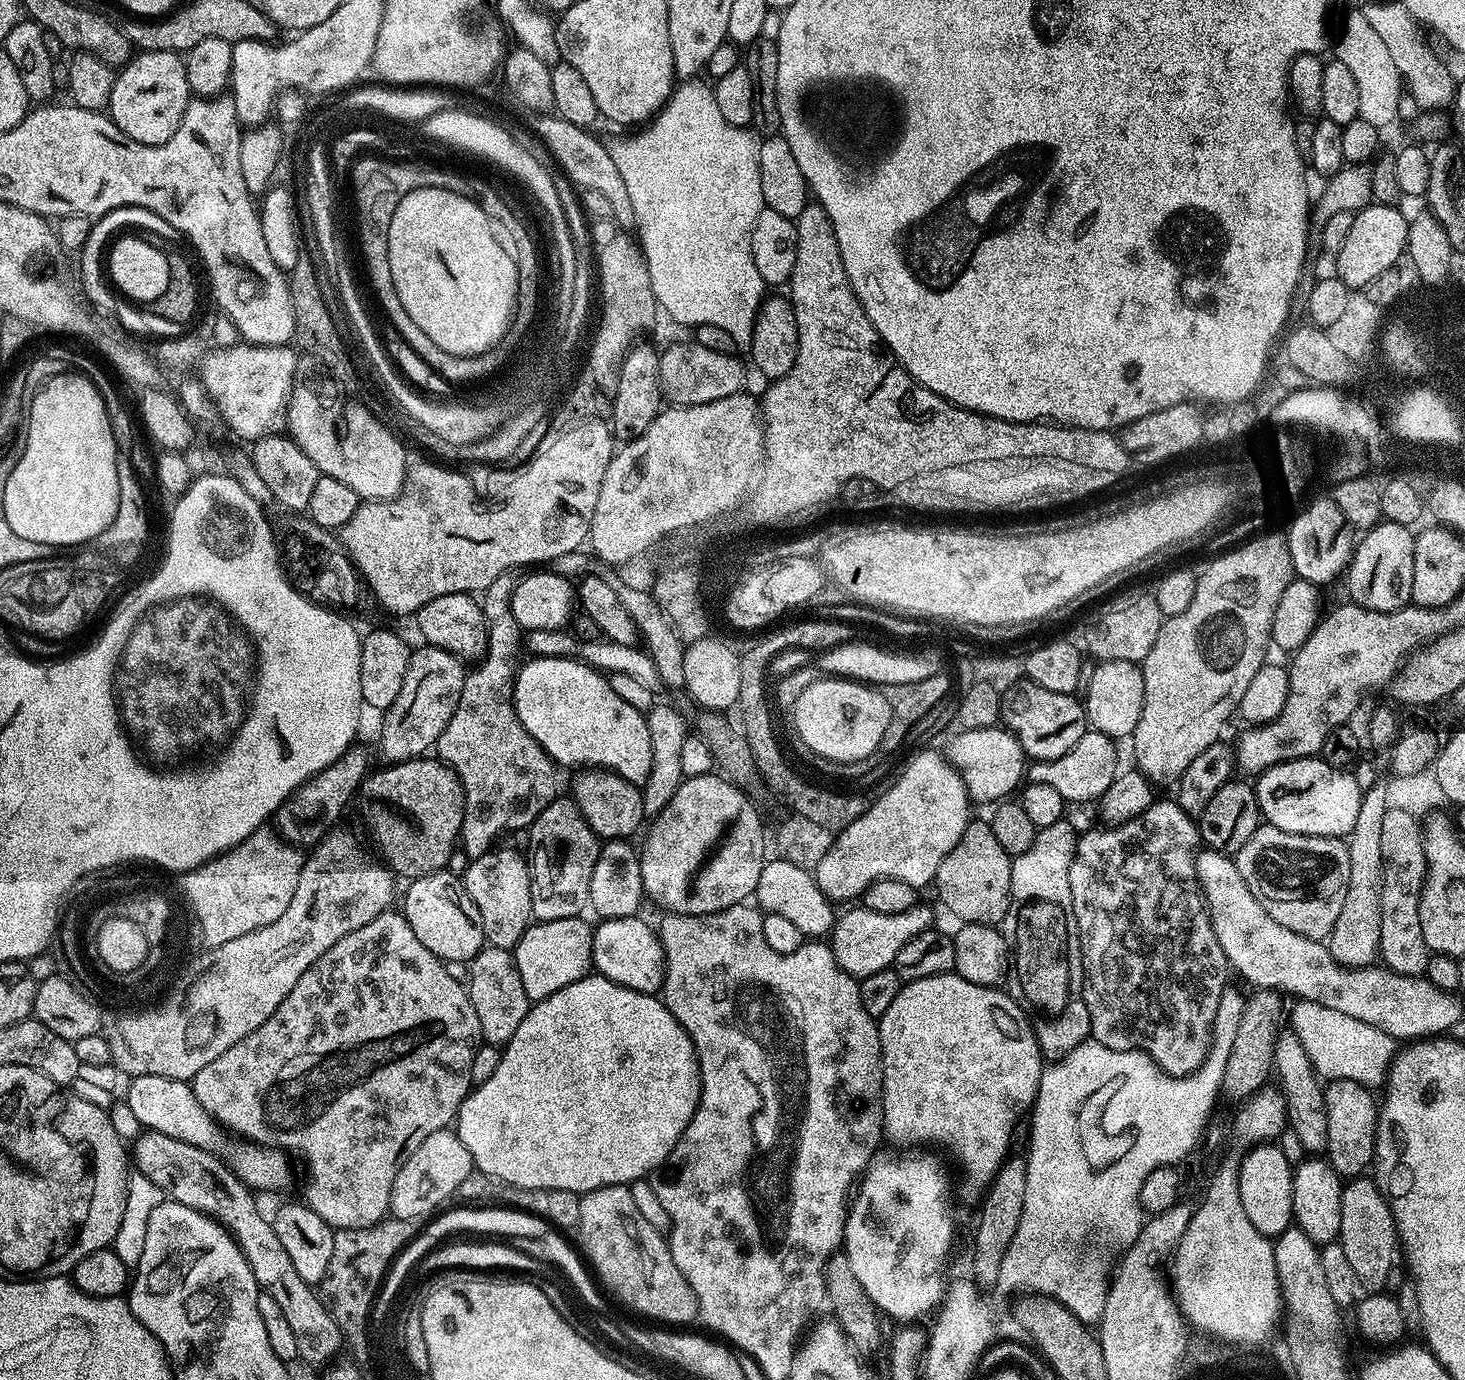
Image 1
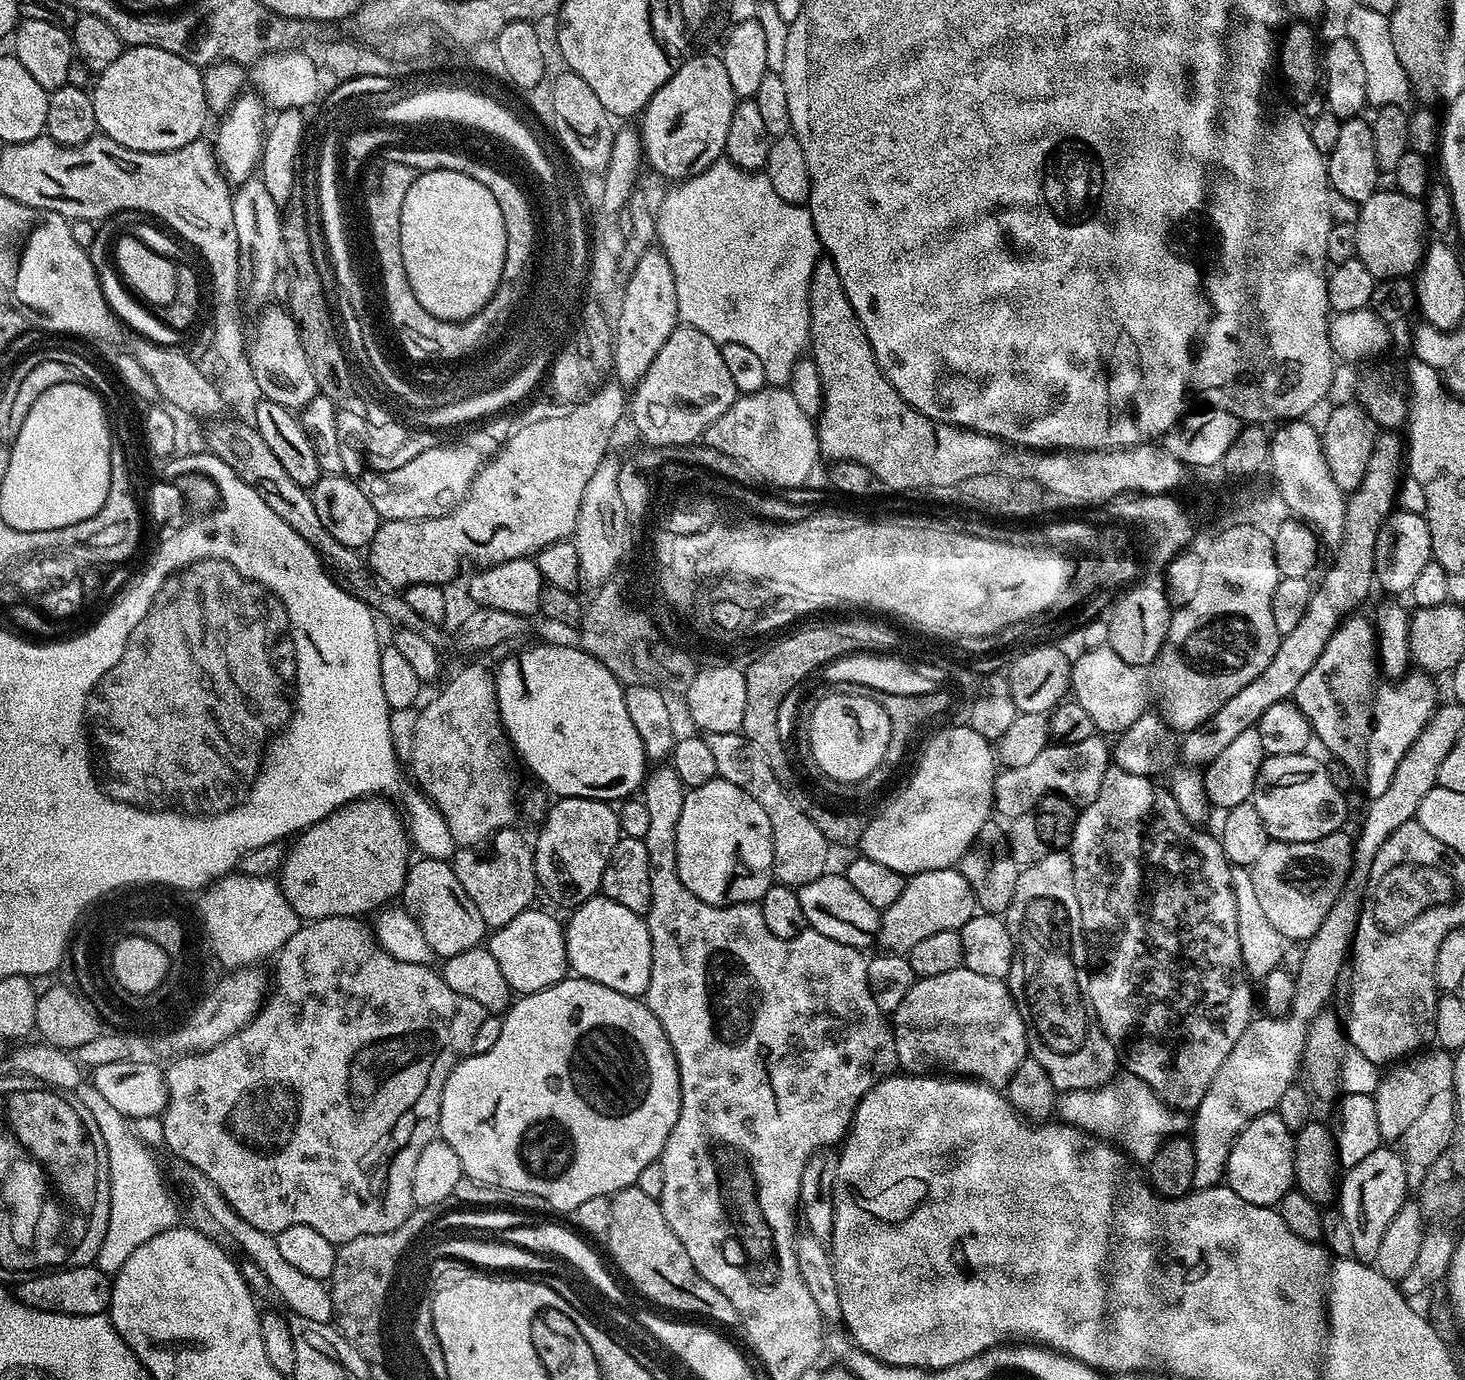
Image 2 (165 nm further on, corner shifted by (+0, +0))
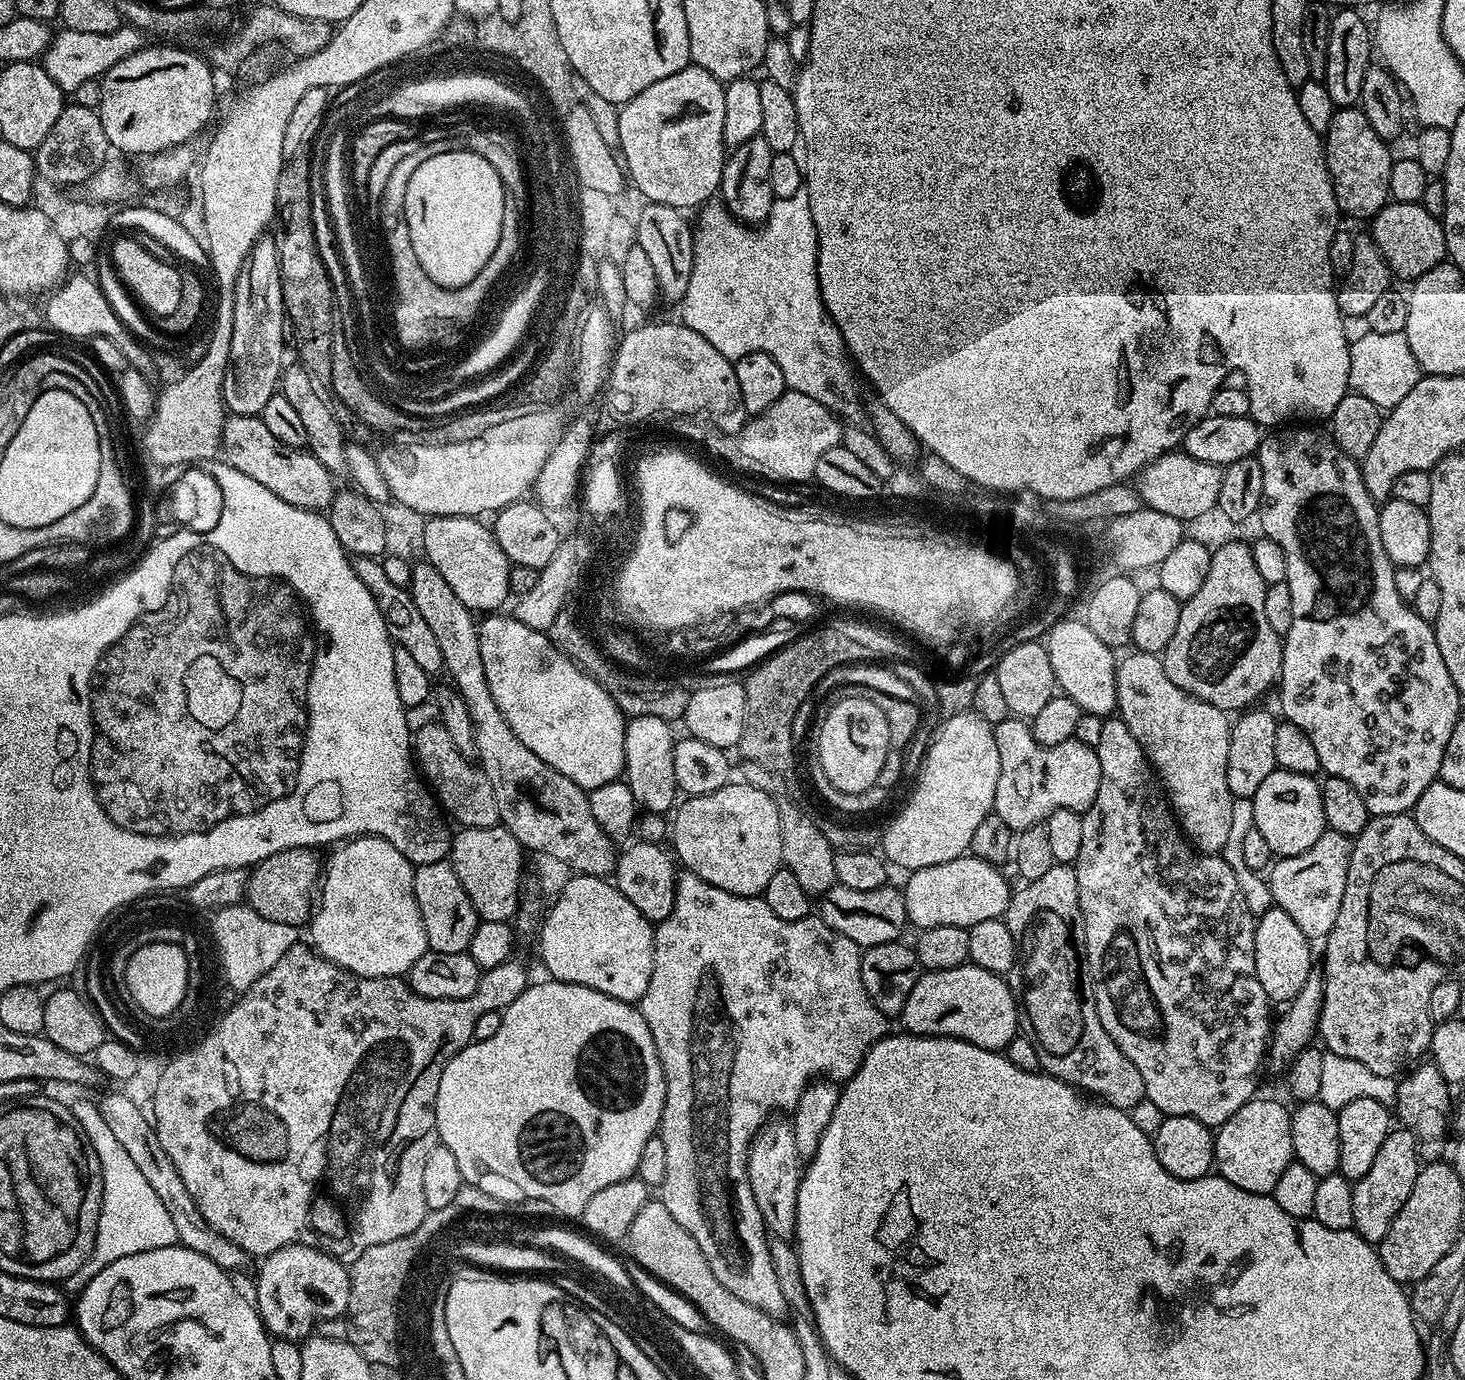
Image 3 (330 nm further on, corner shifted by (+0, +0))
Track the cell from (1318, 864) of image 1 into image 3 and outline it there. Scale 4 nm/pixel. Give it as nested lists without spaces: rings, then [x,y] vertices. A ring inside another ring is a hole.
[[[1326,830],[1318,842],[1310,846],[1310,850],[1297,856],[1281,856],[1271,865],[1272,877],[1269,875],[1266,881],[1272,891],[1275,907],[1286,910],[1286,914],[1290,914],[1298,930],[1302,930],[1309,941],[1316,942],[1316,939],[1319,941],[1327,937],[1338,918],[1342,894],[1346,890],[1349,851],[1349,837]]]

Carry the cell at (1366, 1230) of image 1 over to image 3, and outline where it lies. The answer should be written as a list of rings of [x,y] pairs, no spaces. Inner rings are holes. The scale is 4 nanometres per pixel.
[[[1404,1126],[1389,1131],[1386,1142],[1382,1142],[1382,1150],[1378,1150],[1374,1162],[1370,1165],[1370,1170],[1366,1170],[1366,1174],[1362,1174],[1362,1178],[1352,1184],[1354,1194],[1352,1228],[1367,1244],[1376,1246],[1386,1238],[1391,1223],[1414,1189],[1415,1178],[1421,1167],[1416,1132]]]

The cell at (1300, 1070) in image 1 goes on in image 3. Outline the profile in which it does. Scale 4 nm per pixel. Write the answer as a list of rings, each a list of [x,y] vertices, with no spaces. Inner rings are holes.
[[[1272,906],[1256,920],[1254,938],[1254,966],[1262,990],[1266,990],[1269,1001],[1284,1000],[1290,1002],[1306,986],[1308,975],[1314,970],[1312,948],[1308,936],[1298,930],[1298,926],[1286,914],[1286,910]]]

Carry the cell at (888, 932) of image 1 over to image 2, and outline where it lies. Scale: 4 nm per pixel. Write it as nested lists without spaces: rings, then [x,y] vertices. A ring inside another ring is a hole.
[[[955,867],[917,872],[907,877],[898,902],[881,911],[879,947],[885,952],[906,954],[929,934],[959,930],[977,912],[976,896],[970,890],[970,882],[966,882],[964,875]]]

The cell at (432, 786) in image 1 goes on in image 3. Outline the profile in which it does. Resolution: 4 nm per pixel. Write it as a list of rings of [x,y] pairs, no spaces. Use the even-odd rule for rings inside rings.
[[[287,848],[260,861],[251,869],[246,889],[246,903],[262,918],[300,926],[314,911],[314,893],[322,876],[322,860],[309,848]]]

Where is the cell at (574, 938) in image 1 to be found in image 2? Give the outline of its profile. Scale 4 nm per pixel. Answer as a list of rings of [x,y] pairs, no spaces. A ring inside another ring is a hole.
[[[527,908],[518,914],[518,918],[510,918],[506,926],[495,929],[486,940],[488,952],[494,954],[506,982],[516,994],[546,990],[560,983],[570,972],[564,941],[565,925],[561,921],[559,924],[550,913],[539,912],[538,908]]]

